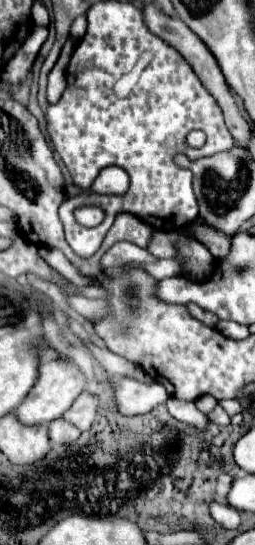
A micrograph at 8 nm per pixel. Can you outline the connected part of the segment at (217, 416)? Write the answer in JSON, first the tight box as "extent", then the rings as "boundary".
{"extent":[208,406,230,426],"boundary":[[[216,406],[216,408],[208,414],[208,420],[210,420],[210,422],[216,422],[216,424],[220,424],[220,426],[230,424],[230,416],[226,414],[226,410],[224,410],[222,406]]]}

